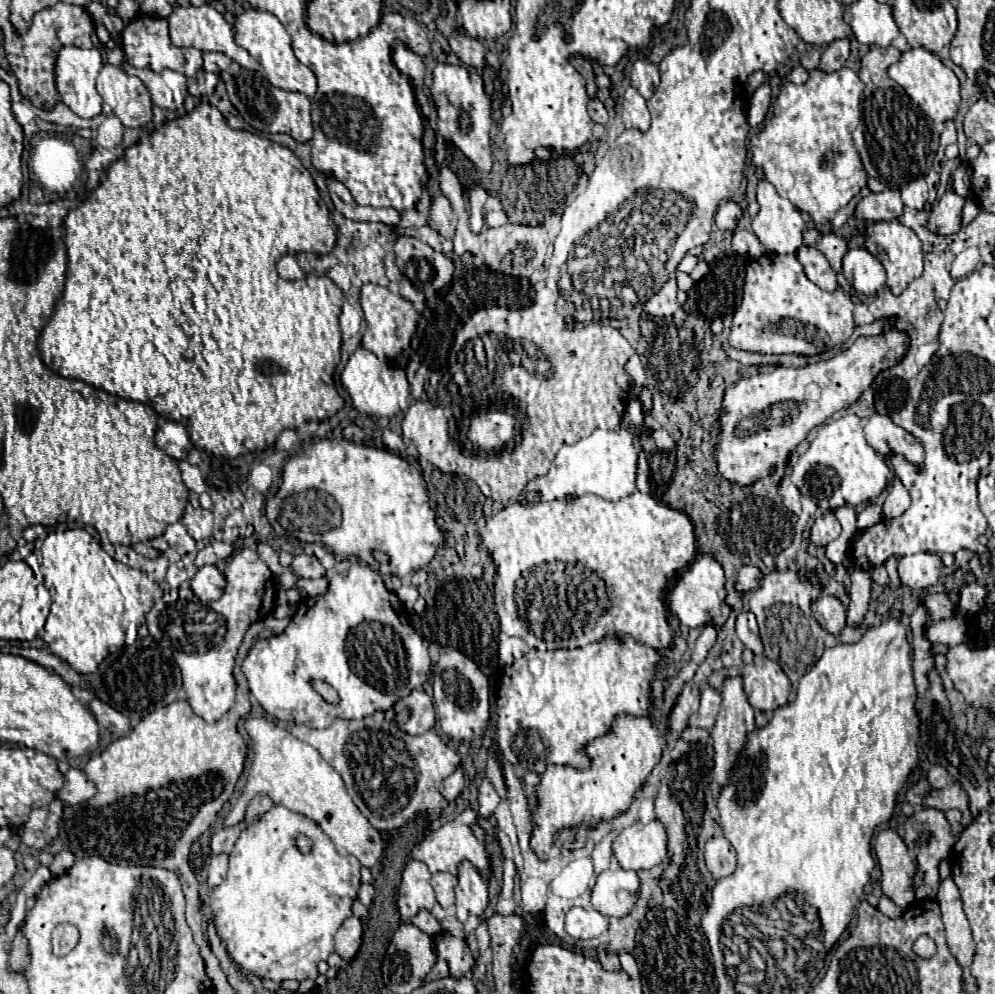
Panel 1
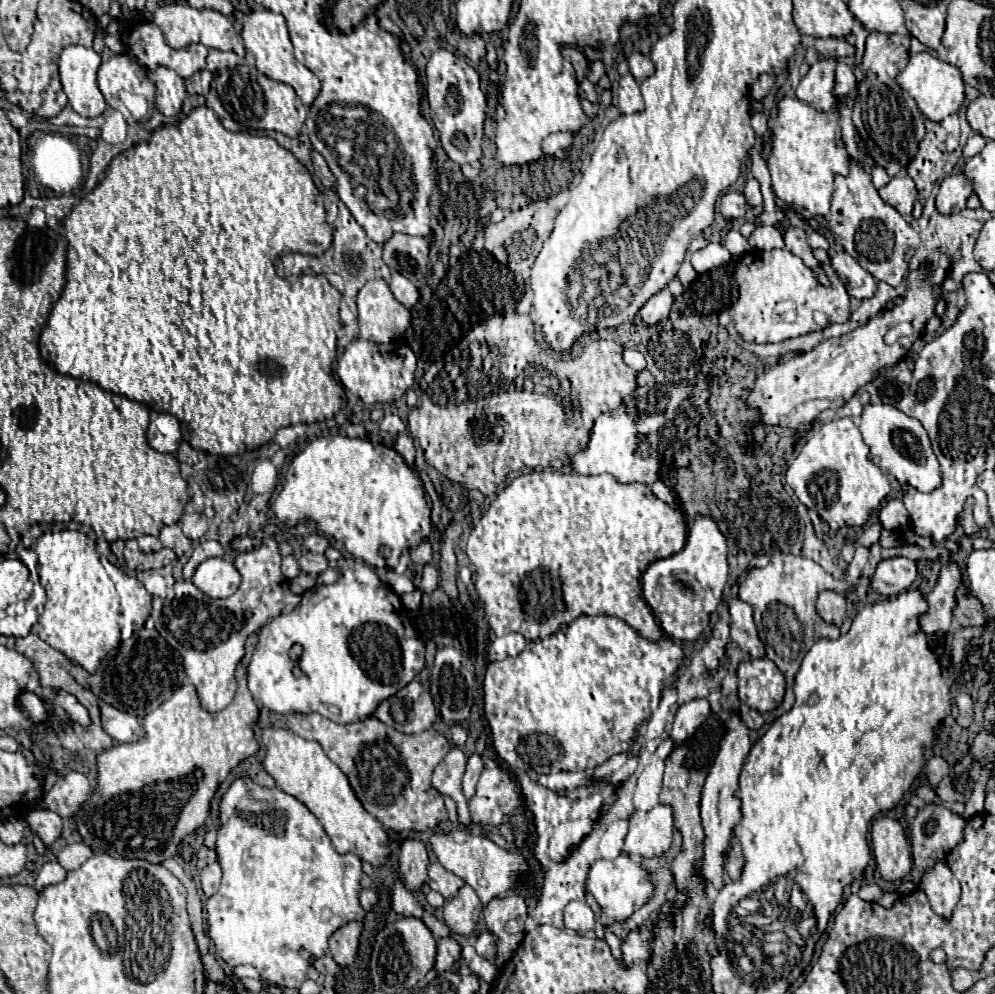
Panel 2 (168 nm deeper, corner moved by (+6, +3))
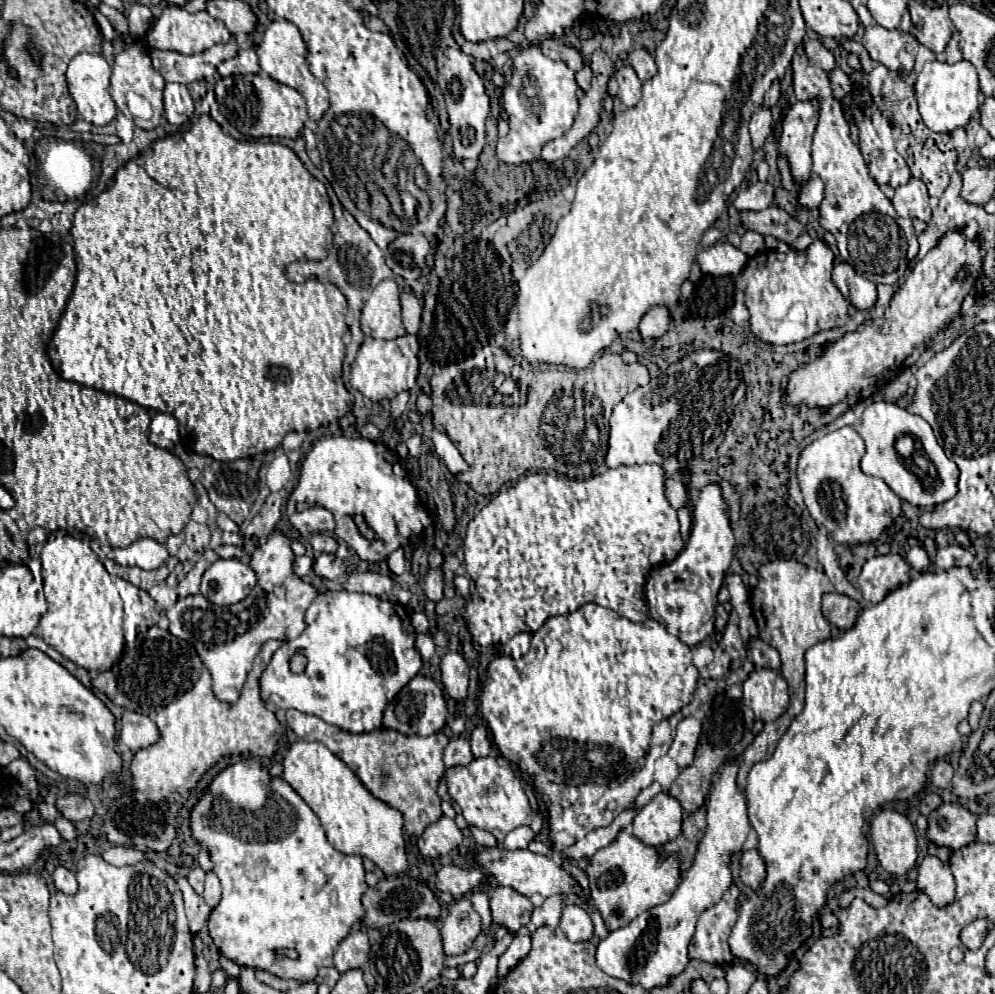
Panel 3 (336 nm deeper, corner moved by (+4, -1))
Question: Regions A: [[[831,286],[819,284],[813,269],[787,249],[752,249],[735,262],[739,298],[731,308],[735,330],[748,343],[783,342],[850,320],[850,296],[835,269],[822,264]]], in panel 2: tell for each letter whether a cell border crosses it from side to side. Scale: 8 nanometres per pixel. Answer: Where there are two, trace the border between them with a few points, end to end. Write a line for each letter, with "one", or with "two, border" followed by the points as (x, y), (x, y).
A: one

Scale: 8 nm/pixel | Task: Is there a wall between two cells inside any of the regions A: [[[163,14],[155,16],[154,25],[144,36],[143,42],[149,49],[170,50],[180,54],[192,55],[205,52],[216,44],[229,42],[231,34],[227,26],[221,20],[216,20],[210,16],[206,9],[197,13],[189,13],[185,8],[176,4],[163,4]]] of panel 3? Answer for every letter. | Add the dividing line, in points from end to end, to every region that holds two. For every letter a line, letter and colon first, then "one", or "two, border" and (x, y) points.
A: one

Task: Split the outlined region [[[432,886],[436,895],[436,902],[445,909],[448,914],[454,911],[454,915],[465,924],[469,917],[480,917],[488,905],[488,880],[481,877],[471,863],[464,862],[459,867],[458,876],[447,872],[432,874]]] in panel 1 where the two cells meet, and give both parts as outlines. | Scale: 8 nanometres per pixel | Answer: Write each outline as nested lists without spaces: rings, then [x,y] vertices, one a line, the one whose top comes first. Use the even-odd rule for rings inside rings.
[[[464,862],[458,870],[454,915],[465,924],[469,917],[480,917],[488,905],[488,880],[481,877],[471,863]]]
[[[447,872],[432,874],[432,886],[436,895],[436,902],[445,909],[448,914],[455,911],[456,895],[455,886],[458,884],[458,876]]]

